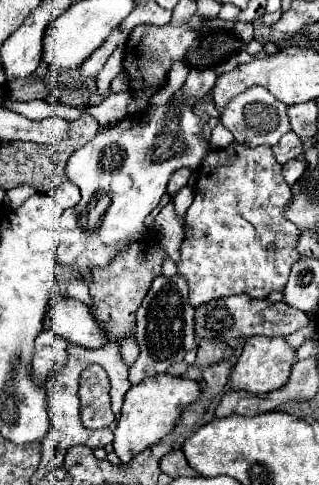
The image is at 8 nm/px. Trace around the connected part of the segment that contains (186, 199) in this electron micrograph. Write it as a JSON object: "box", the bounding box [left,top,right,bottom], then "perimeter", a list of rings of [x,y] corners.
{"box":[173,186,195,232],"perimeter":[[[185,186],[179,194],[177,194],[177,198],[173,198],[173,202],[175,202],[175,206],[177,206],[177,218],[179,218],[179,222],[183,224],[183,230],[185,232],[189,232],[189,224],[185,224],[185,212],[187,212],[187,208],[193,204],[193,200],[195,200],[195,192],[189,188],[189,186]]]}

